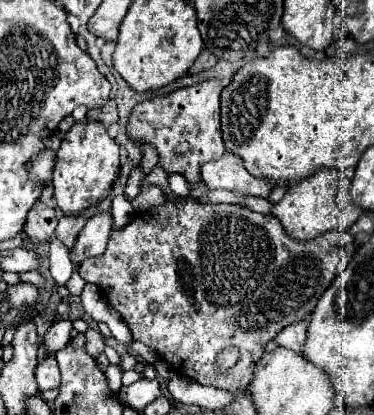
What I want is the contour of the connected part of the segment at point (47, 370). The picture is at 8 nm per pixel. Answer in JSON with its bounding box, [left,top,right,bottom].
[35,354,61,392]

